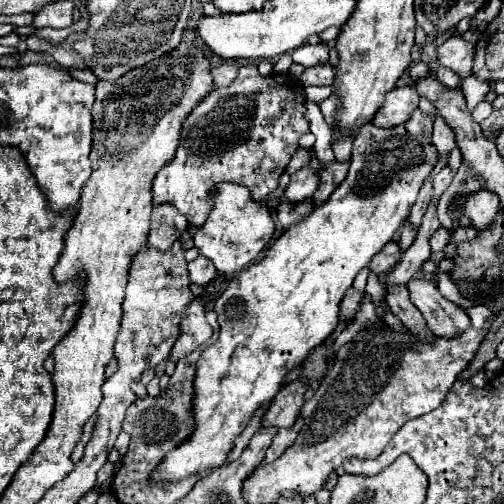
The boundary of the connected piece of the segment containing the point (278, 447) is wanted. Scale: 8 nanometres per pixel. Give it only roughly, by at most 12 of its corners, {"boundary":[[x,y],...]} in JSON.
{"boundary":[[302,416],[290,428],[290,434],[276,434],[264,462],[274,462],[290,444],[294,444]]}

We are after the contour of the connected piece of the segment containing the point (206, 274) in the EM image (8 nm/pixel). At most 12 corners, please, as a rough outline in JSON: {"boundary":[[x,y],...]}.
{"boundary":[[208,258],[188,262],[192,284],[206,286],[214,280],[216,268]]}

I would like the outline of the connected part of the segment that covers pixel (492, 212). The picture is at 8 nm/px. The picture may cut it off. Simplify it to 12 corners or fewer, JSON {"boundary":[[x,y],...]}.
{"boundary":[[474,192],[464,200],[464,214],[476,230],[488,228],[500,212],[494,192]]}

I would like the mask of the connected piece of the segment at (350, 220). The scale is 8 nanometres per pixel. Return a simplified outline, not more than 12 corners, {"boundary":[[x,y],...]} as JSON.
{"boundary":[[434,118],[362,124],[328,204],[214,304],[196,430],[152,480],[220,468],[332,334],[438,162]]}

